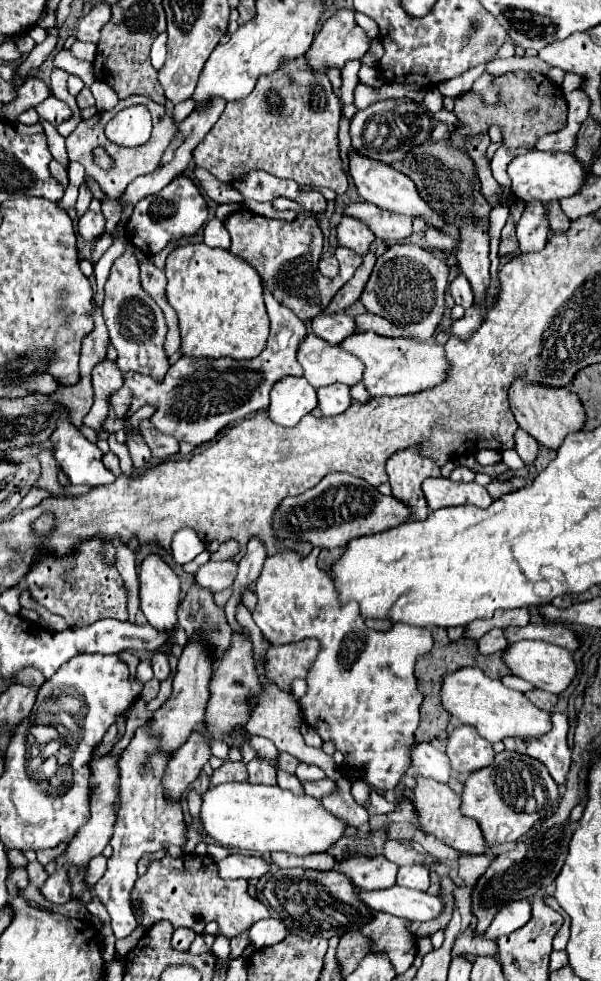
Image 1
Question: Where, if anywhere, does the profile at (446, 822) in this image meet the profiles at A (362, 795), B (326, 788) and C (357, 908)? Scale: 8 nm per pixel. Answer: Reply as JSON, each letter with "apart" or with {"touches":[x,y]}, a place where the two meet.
{"A":"apart","B":"apart","C":"apart"}

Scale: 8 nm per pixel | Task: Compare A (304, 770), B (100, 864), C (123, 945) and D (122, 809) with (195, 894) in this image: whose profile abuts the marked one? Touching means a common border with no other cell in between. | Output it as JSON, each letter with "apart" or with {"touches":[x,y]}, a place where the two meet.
{"A":"apart","B":"apart","C":{"touches":[141,925]},"D":{"touches":[132,887]}}

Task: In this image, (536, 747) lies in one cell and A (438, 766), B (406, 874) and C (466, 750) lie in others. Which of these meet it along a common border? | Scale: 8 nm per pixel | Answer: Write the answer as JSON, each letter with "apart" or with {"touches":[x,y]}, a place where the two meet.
{"A":"apart","B":"apart","C":"apart"}

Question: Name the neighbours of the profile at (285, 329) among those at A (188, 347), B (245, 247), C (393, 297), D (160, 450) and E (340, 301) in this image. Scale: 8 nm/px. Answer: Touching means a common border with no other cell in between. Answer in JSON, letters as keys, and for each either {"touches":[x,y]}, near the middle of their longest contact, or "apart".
{"A":{"touches":[237,358]},"B":{"touches":[285,306]},"C":"apart","D":{"touches":[163,432]},"E":"apart"}

